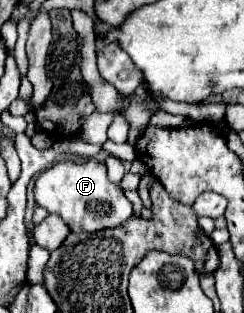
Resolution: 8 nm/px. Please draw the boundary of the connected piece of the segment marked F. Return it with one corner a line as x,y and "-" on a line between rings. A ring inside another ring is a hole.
62,160
44,170
34,184
36,204
52,214
58,214
72,232
98,232
104,228
118,228
132,216
132,202
124,196
122,188
106,178
104,162
88,160

